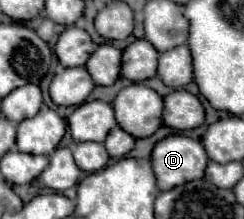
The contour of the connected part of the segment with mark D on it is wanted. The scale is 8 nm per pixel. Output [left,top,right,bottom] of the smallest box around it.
[151,135,207,191]

